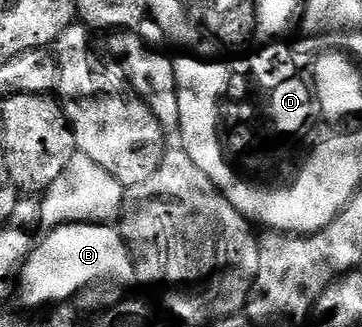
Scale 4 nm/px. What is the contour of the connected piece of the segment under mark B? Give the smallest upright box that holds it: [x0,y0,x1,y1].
[19,224,134,308]

